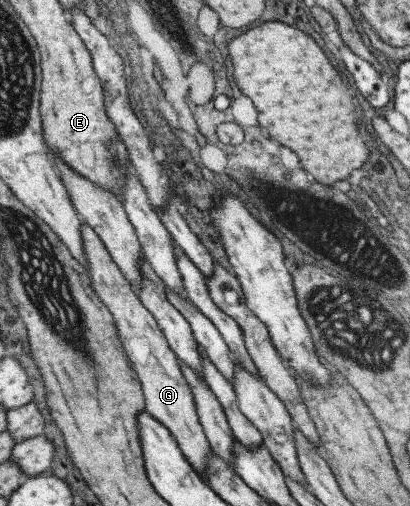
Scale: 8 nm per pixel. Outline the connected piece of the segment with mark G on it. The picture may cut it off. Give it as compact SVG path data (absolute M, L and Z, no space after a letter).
M82 222L81 237L91 278L91 287L113 316L123 349L126 351L132 368L136 371L141 382L141 389L145 398L145 410L168 428L192 468L207 481L207 460L212 452L211 445L198 420L199 416L196 412L193 390L182 374L177 356L169 347L157 320L141 303L136 290L130 286L124 273L113 261L97 232L94 232L91 226Z

